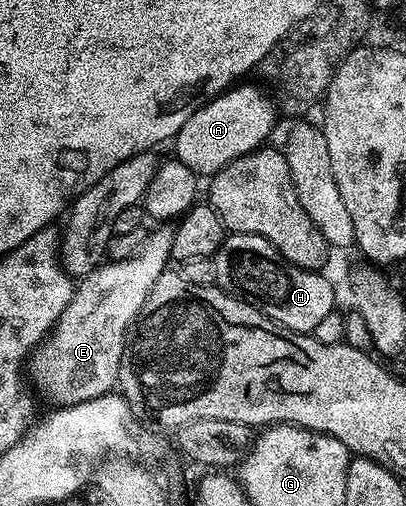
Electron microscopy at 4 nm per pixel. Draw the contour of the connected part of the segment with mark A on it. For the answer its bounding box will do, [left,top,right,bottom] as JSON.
[176,84,275,178]

